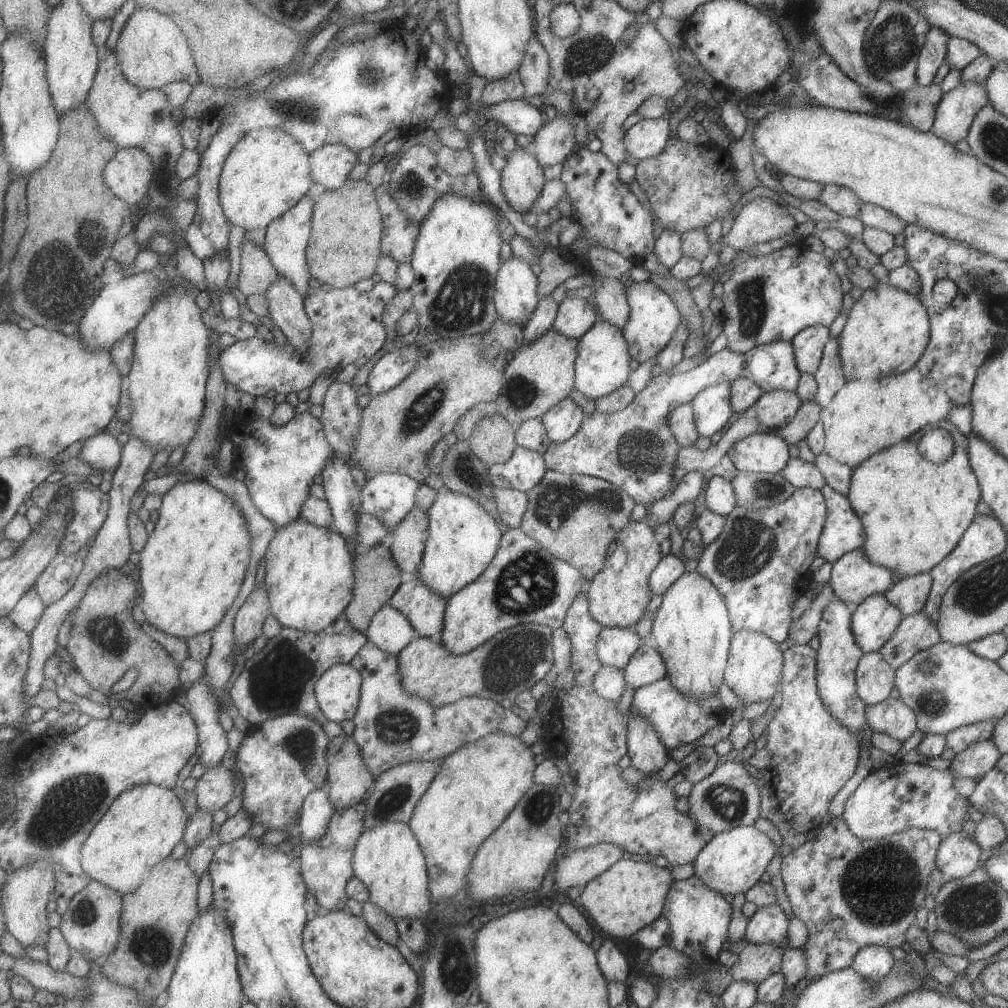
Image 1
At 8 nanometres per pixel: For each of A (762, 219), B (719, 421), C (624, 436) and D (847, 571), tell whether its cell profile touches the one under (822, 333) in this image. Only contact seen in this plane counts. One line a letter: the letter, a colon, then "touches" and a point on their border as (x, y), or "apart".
A: apart
B: apart
C: touches (793, 357)
D: apart

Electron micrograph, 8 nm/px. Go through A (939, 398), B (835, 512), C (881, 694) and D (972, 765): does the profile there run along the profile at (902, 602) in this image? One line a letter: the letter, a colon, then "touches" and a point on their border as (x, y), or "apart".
A: touches (914, 574)
B: apart
C: apart
D: apart

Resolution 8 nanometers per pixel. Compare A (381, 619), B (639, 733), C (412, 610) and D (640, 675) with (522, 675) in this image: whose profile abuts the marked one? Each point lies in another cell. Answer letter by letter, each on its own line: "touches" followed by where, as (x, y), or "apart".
A: touches (408, 644)
B: apart
C: touches (429, 637)
D: apart

